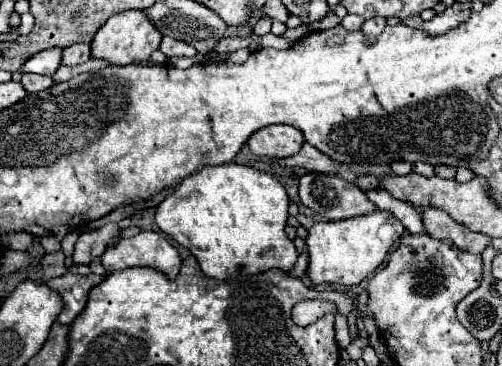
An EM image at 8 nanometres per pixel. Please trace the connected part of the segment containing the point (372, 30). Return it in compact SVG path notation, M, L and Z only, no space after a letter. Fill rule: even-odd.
M371 18L371 20L365 20L365 24L363 24L363 32L367 34L367 36L377 36L383 28L387 26L387 20L385 18Z

